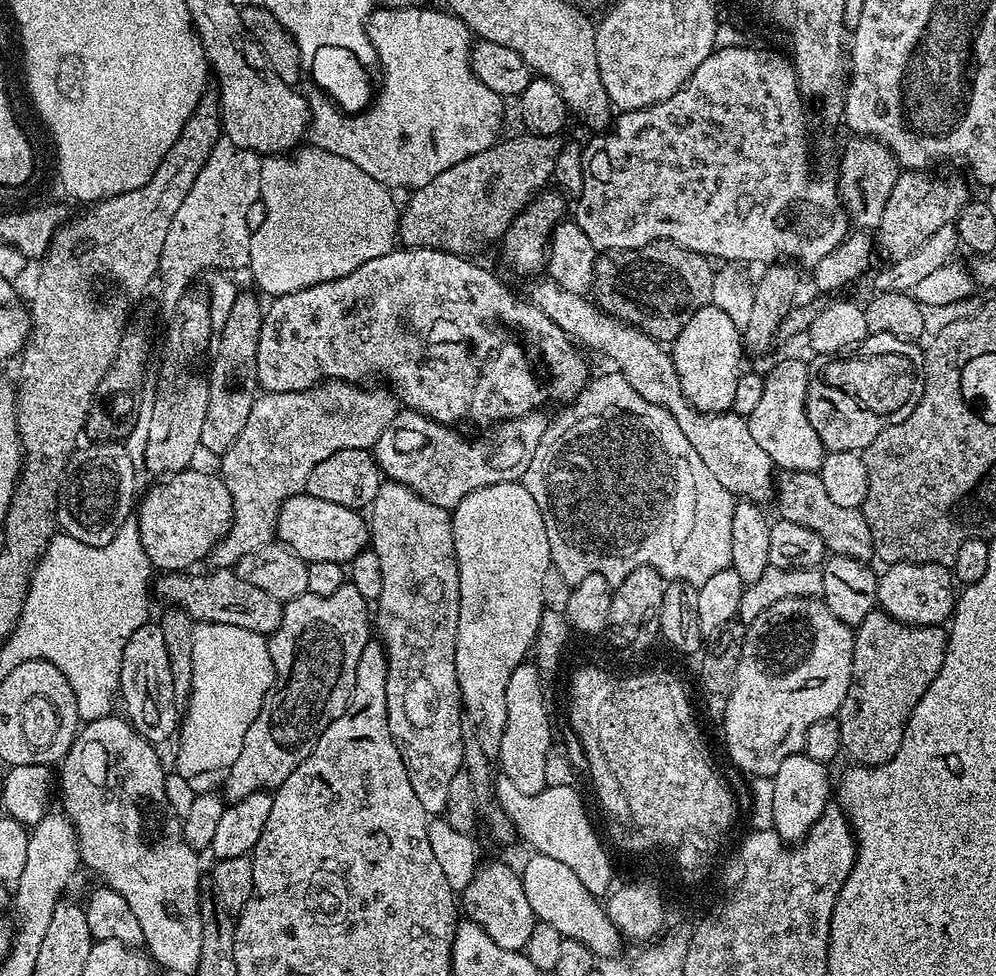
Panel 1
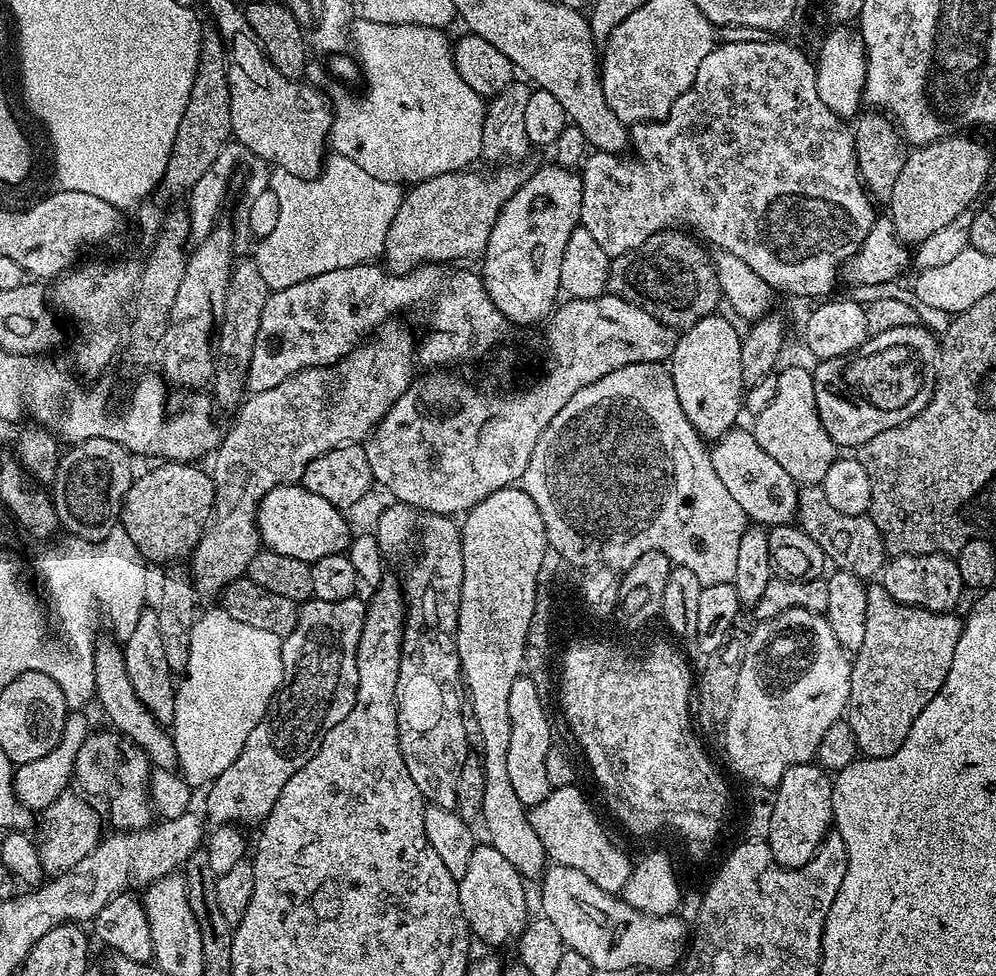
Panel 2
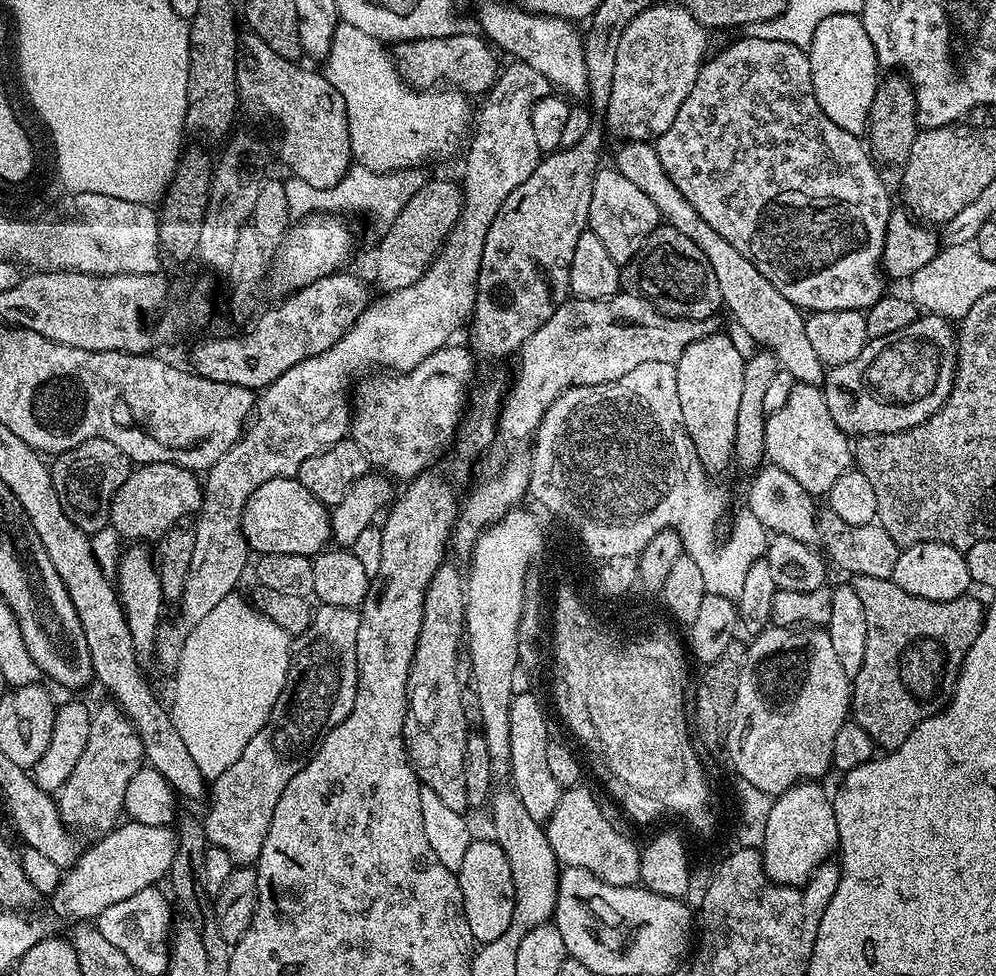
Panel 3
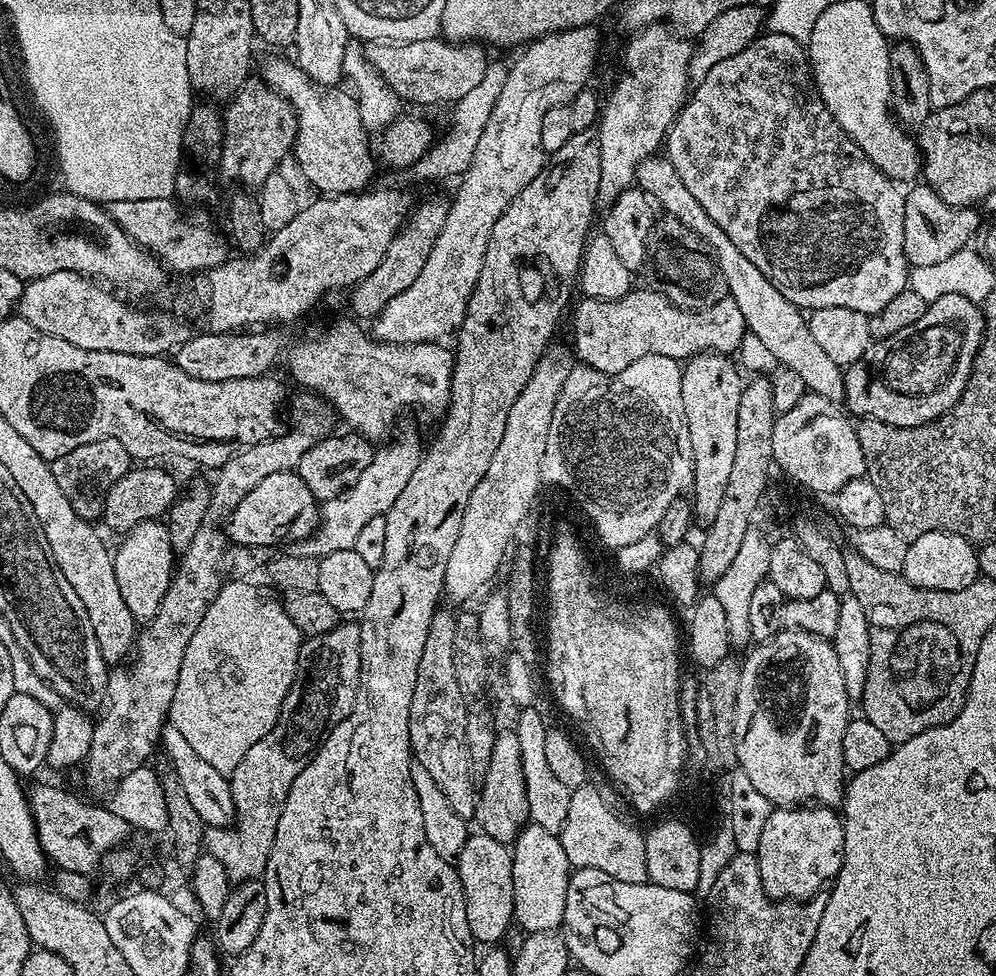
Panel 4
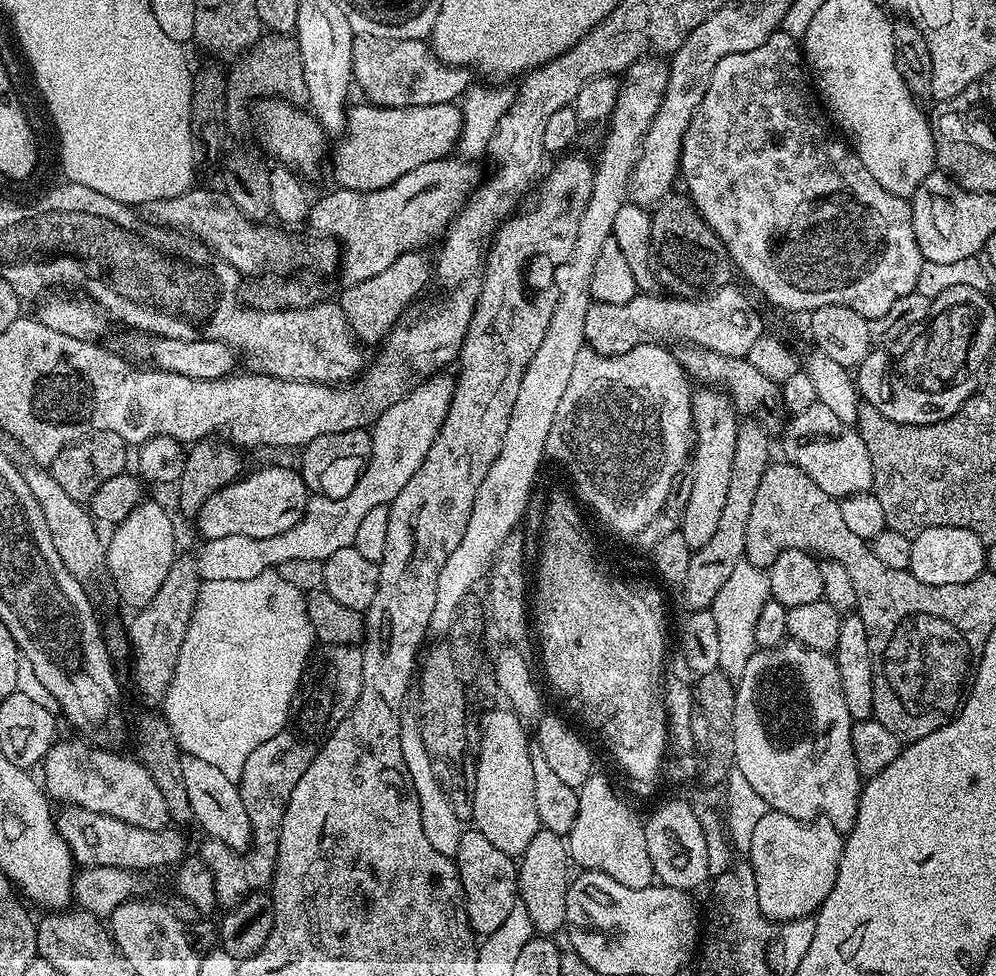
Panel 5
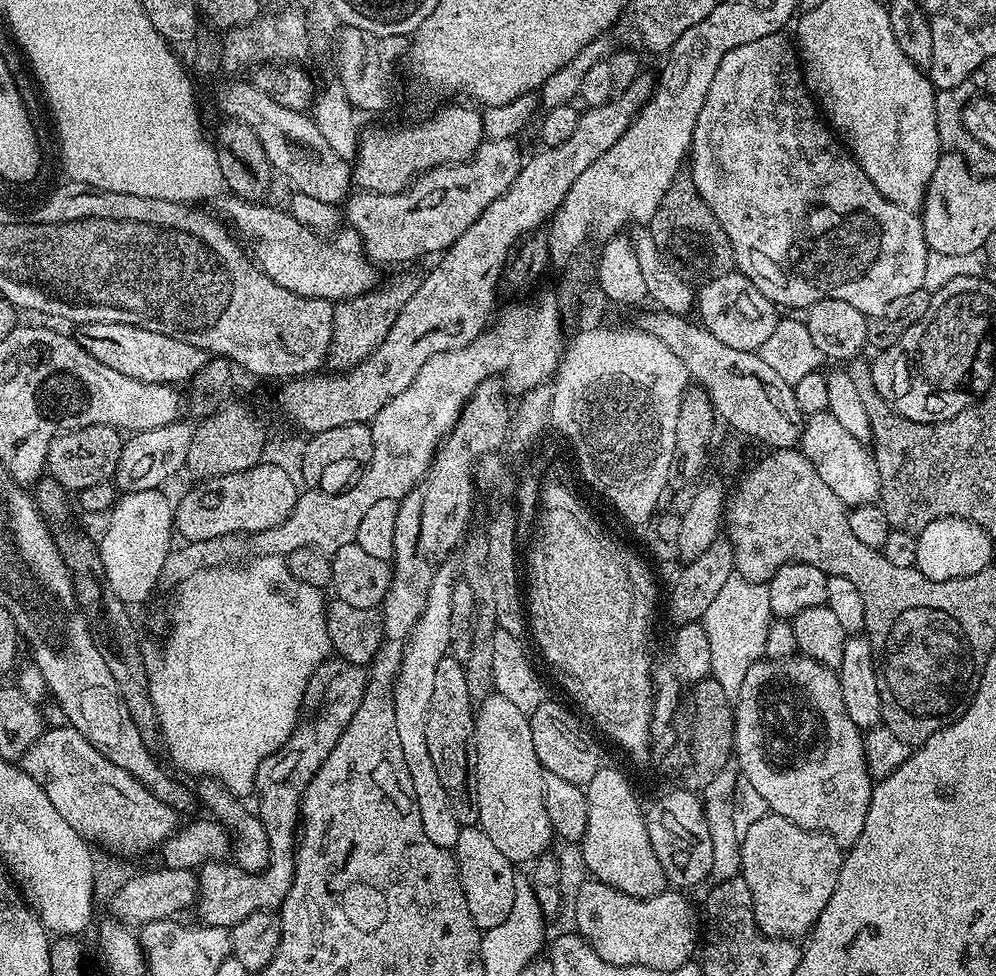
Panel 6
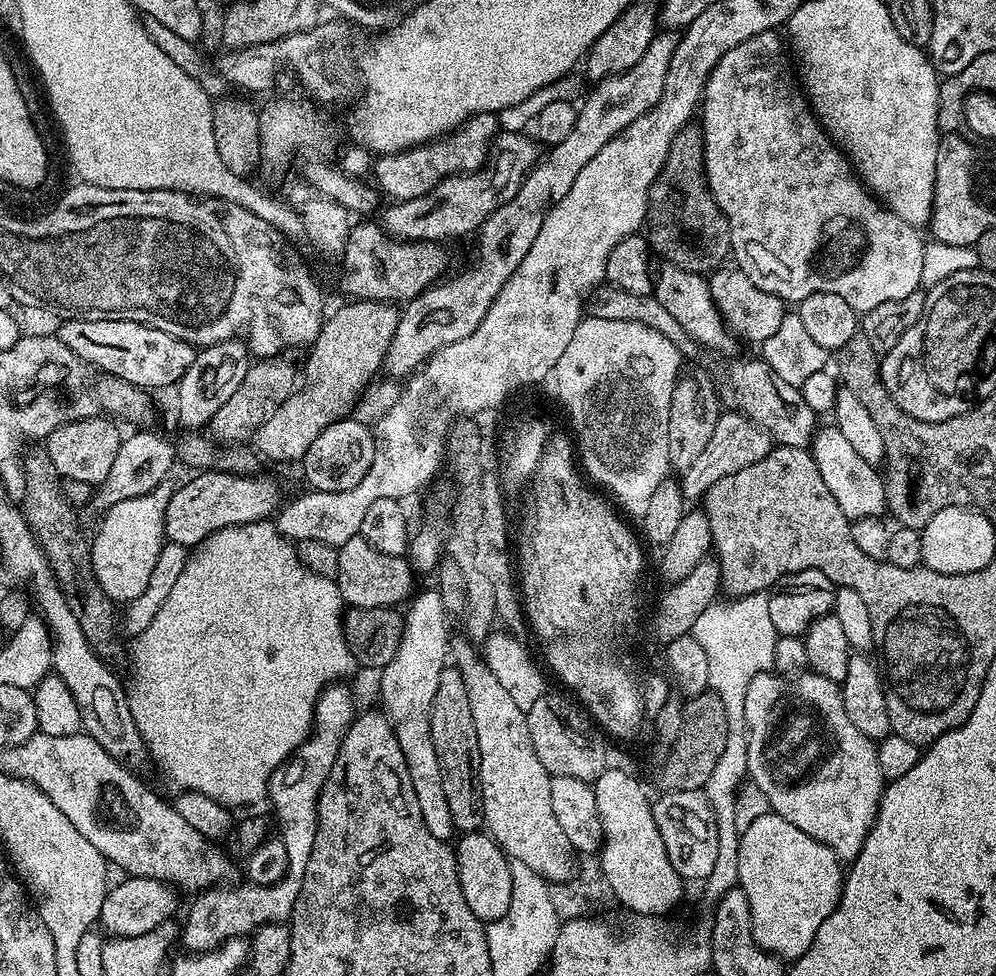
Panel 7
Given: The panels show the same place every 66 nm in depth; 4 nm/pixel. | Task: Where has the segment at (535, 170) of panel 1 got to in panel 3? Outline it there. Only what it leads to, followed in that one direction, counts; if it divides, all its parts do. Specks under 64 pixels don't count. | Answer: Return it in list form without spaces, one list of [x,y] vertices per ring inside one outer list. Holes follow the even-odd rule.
[[[432,178],[402,207],[401,212],[383,229],[384,237],[376,248],[376,280],[384,287],[385,293],[414,286],[414,282],[424,276],[424,271],[432,265],[432,260],[452,233],[463,205],[464,193],[457,181],[455,184],[452,180]]]

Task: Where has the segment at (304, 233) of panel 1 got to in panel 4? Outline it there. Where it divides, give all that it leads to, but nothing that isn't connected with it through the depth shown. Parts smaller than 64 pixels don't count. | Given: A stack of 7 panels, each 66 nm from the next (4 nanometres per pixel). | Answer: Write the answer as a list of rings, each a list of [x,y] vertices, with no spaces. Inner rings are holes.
[[[493,59],[489,61],[486,68],[485,77],[478,82],[473,89],[460,98],[453,105],[452,122],[448,128],[445,138],[440,137],[428,149],[422,158],[415,161],[411,167],[405,169],[404,176],[412,182],[428,182],[430,180],[442,180],[444,178],[461,177],[469,168],[473,161],[474,149],[478,146],[483,127],[489,121],[490,113],[494,108],[494,102],[497,101],[499,85],[506,80],[509,65]]]

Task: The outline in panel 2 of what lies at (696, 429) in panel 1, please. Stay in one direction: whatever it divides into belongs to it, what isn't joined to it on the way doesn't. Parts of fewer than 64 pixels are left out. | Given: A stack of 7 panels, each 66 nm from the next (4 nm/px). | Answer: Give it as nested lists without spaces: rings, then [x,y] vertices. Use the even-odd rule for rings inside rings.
[[[743,426],[731,428],[726,435],[720,437],[711,445],[710,455],[714,474],[726,486],[727,492],[742,506],[749,521],[760,526],[775,526],[777,524],[791,524],[797,519],[796,507],[800,501],[800,493],[795,480],[758,446],[755,435]]]

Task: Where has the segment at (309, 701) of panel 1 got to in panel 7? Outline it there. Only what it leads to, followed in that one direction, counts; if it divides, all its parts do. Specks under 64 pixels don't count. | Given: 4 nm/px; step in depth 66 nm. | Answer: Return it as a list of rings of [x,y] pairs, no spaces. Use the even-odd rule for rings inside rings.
[[[333,682],[320,691],[316,699],[316,710],[312,713],[312,735],[300,745],[295,754],[273,770],[268,780],[267,799],[272,800],[272,808],[276,811],[276,820],[280,823],[278,836],[284,842],[288,859],[284,877],[276,884],[269,885],[243,882],[233,888],[205,888],[193,899],[196,901],[188,908],[188,921],[184,926],[182,924],[182,942],[184,938],[184,944],[188,947],[185,949],[189,953],[210,952],[230,938],[251,937],[261,924],[282,924],[291,917],[298,890],[302,890],[302,878],[310,850],[314,850],[316,803],[334,766],[334,758],[338,758],[340,743],[354,719],[352,692],[346,685],[344,682]]]

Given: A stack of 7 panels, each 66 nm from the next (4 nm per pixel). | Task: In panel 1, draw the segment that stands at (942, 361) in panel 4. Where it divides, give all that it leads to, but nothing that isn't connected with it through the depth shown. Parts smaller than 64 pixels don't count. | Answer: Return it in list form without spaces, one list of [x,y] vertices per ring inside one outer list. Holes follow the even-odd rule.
[[[869,334],[851,354],[816,363],[808,370],[806,414],[828,452],[860,452],[870,446],[886,426],[914,414],[926,387],[925,349],[894,334]]]

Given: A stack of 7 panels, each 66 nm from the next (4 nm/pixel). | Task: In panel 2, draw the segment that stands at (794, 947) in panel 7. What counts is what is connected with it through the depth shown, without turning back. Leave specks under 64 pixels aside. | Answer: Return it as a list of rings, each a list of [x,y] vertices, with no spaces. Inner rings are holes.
[[[795,764],[782,774],[776,785],[773,818],[767,837],[768,849],[783,868],[801,868],[819,850],[832,823],[833,777],[819,764]]]

